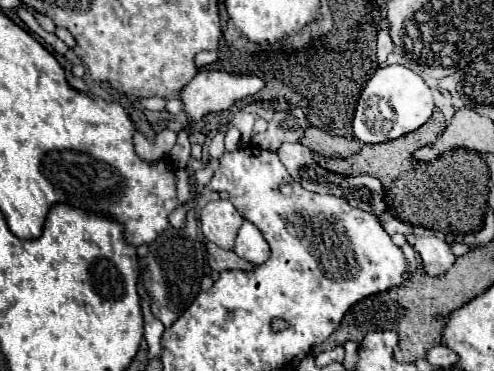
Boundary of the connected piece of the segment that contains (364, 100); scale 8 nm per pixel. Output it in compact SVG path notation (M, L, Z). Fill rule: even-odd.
M383 66L379 68L367 86L361 92L355 118L353 132L355 138L367 144L381 144L395 138L401 138L417 128L421 128L433 114L433 96L427 84L419 74L405 66Z

